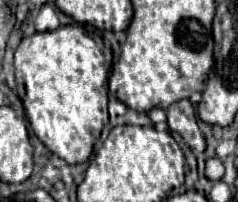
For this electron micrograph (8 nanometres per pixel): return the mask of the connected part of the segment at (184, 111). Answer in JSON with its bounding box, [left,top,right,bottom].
[167,100,205,152]

